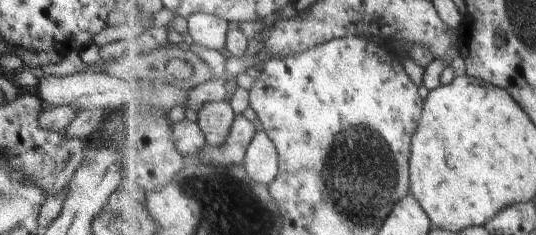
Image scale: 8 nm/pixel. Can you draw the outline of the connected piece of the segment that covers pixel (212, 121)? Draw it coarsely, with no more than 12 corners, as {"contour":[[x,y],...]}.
{"contour":[[206,99],[196,122],[207,144],[225,141],[236,117],[229,101]]}

